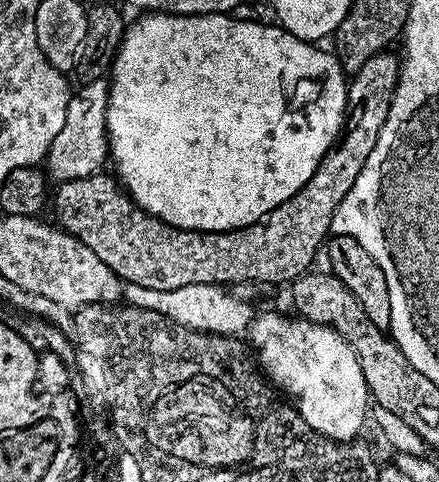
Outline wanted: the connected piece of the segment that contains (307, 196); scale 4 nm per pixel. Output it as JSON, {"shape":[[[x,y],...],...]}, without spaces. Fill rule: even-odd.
{"shape":[[[391,50],[379,52],[350,77],[347,86],[347,117],[338,141],[321,158],[313,178],[305,182],[300,192],[273,209],[260,223],[234,228],[228,232],[190,232],[184,228],[174,228],[137,207],[118,179],[102,171],[89,178],[62,181],[56,187],[59,188],[56,192],[54,189],[53,208],[55,204],[58,227],[73,238],[79,239],[85,246],[89,246],[120,280],[127,284],[145,286],[149,290],[181,290],[181,286],[198,284],[232,286],[231,284],[247,284],[250,280],[256,280],[259,284],[286,285],[288,282],[294,282],[314,265],[311,263],[314,262],[315,255],[318,252],[320,255],[331,232],[333,214],[337,206],[343,201],[345,194],[353,190],[357,174],[361,174],[373,146],[377,146],[381,126],[385,126],[389,118],[389,106],[393,102],[393,94],[399,81],[401,60],[393,53]]]}

